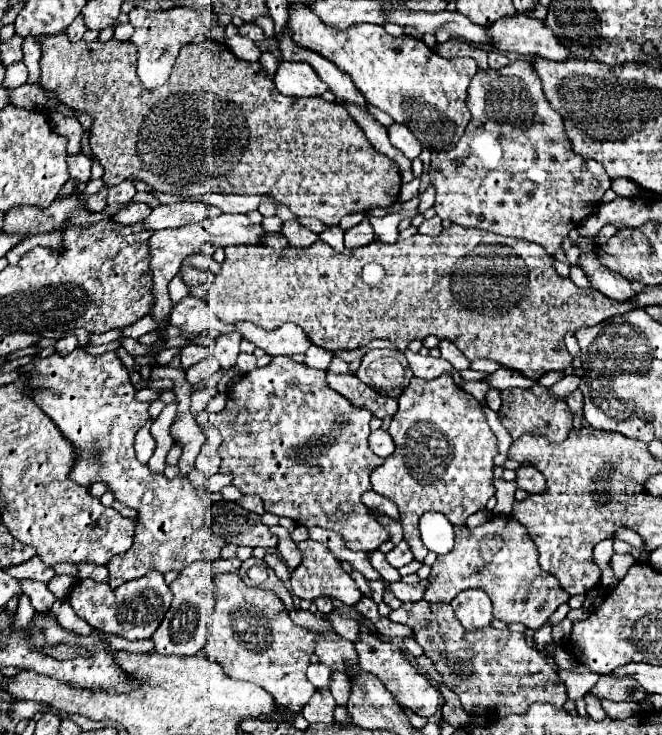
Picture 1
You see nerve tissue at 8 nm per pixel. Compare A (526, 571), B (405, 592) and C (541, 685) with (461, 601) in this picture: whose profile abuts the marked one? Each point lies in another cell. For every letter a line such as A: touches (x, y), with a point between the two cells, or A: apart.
A: touches (479, 589)
B: apart
C: touches (462, 624)

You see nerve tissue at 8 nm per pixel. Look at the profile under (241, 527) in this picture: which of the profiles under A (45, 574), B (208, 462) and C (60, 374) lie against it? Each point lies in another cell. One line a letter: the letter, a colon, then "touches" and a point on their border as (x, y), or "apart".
A: apart
B: apart
C: touches (210, 527)

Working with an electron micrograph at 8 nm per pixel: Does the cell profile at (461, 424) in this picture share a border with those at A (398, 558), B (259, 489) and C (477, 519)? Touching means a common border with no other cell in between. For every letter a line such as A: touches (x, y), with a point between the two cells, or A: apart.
A: touches (410, 549)
B: touches (372, 471)
C: touches (472, 514)

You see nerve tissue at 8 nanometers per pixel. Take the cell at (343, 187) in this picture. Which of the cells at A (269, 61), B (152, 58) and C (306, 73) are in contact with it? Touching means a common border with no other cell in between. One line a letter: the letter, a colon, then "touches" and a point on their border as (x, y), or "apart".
A: touches (264, 71)
B: touches (136, 66)
C: touches (292, 96)

